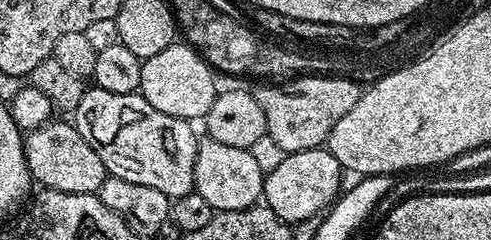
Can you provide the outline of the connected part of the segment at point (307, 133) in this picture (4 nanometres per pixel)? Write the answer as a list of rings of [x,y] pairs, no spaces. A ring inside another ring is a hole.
[[[321,73],[311,78],[299,76],[285,84],[262,84],[257,87],[258,103],[264,108],[266,136],[281,148],[285,155],[319,149],[336,128],[336,120],[344,120],[360,100],[363,87],[353,77],[327,77]]]

